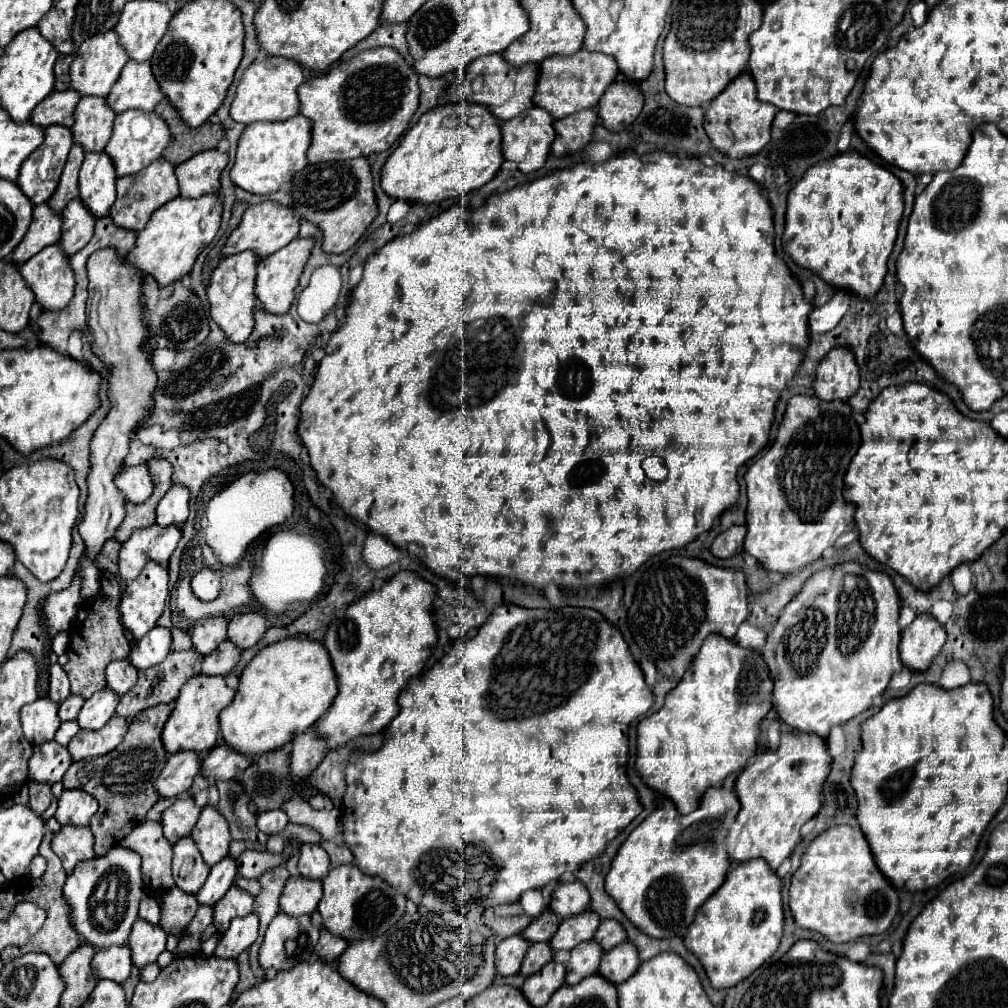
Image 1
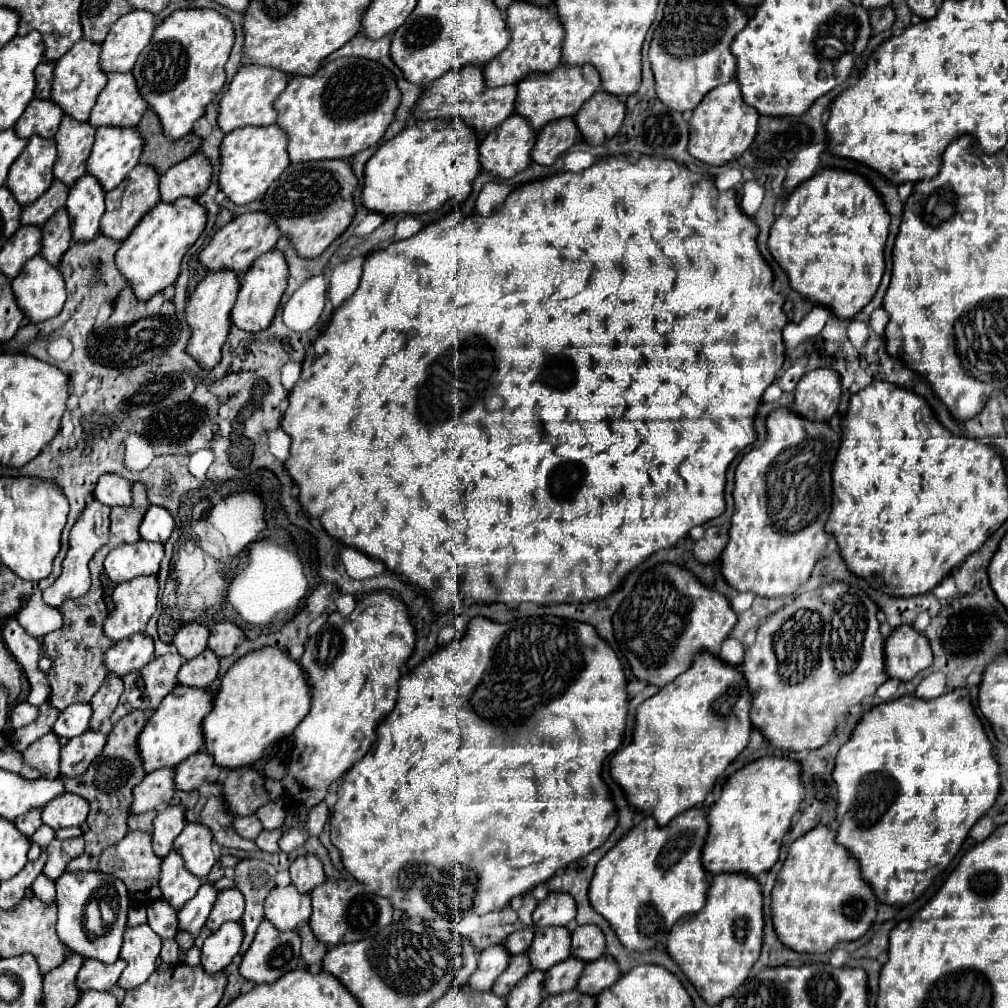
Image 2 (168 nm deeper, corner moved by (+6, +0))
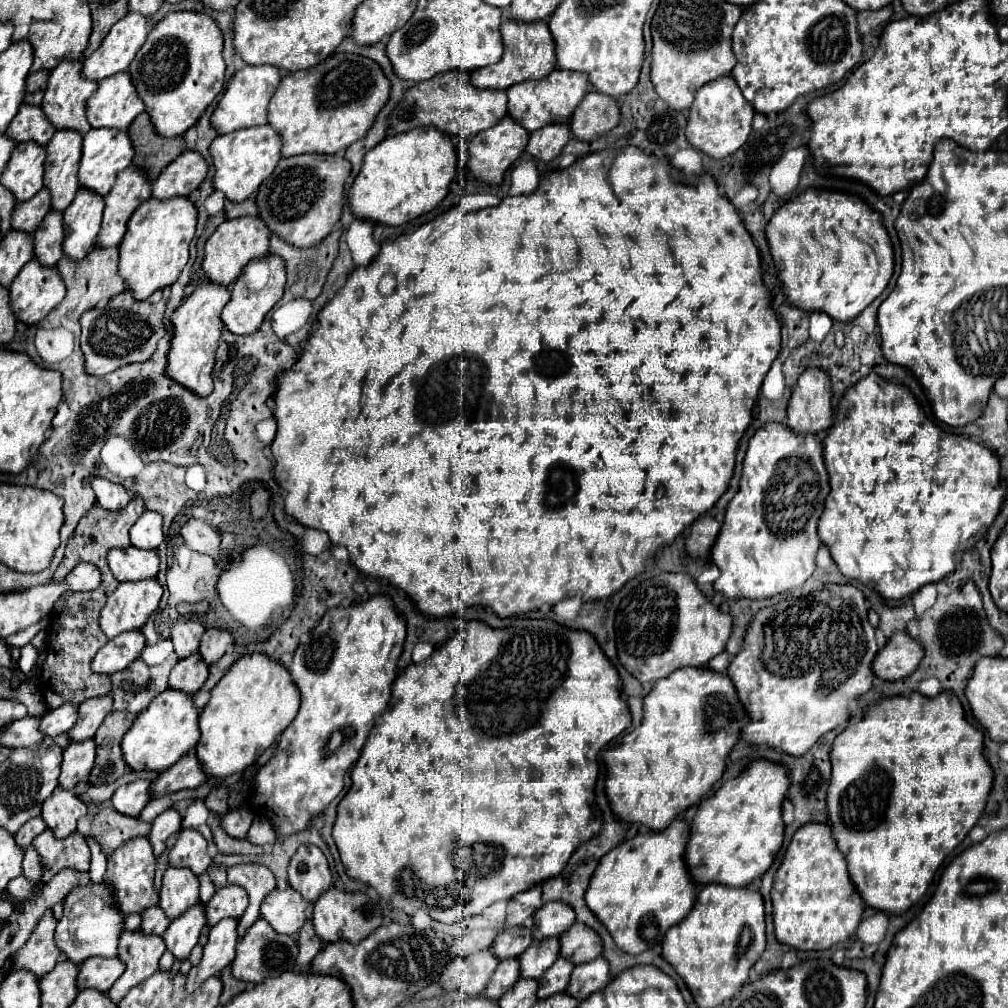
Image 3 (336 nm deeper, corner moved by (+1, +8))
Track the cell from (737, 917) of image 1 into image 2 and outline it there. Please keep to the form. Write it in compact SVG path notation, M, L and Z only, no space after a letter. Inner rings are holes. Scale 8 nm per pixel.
M721 873L711 879L705 907L693 915L679 919L667 935L667 951L671 959L685 973L689 983L697 989L707 1005L717 1005L731 997L735 989L747 979L753 963L759 959L763 941L763 895L759 883L743 873Z

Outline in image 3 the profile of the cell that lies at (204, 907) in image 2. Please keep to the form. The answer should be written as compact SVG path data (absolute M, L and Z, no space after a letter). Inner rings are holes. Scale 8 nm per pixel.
M196 903L196 907L190 907L184 915L174 919L166 933L162 935L168 951L176 959L186 959L192 951L192 947L198 943L198 937L206 925L206 909L202 903Z

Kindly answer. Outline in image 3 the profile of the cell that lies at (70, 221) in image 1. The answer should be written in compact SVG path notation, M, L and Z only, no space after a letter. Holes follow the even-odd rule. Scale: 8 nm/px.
M50 211L34 233L34 255L46 267L54 267L64 255L64 217L60 211Z

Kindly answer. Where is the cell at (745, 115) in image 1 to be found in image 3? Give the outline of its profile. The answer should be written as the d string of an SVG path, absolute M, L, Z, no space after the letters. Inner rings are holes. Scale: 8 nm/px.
M730 75L718 77L698 89L696 99L690 107L686 137L694 149L706 153L708 157L724 159L726 155L738 151L750 137L752 117L754 117L754 109L750 107L750 103L746 103L746 99L742 99L742 93L738 91L734 79Z

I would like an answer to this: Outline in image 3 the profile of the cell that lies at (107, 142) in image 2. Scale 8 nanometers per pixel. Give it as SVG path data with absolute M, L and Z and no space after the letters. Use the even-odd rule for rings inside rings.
M90 129L84 135L78 181L82 187L106 195L114 185L116 175L132 163L132 157L134 157L134 145L130 143L130 139L126 139L126 129Z

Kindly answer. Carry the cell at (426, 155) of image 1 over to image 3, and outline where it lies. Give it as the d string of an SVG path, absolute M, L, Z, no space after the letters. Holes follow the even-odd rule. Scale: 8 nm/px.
M416 127L412 131L406 131L406 135L390 135L366 153L362 171L352 183L352 189L348 195L350 209L356 217L382 223L382 225L408 223L424 213L430 213L434 207L440 205L440 201L448 195L450 183L456 177L458 165L460 165L460 157L452 137L442 135L442 131L434 131L434 127Z

